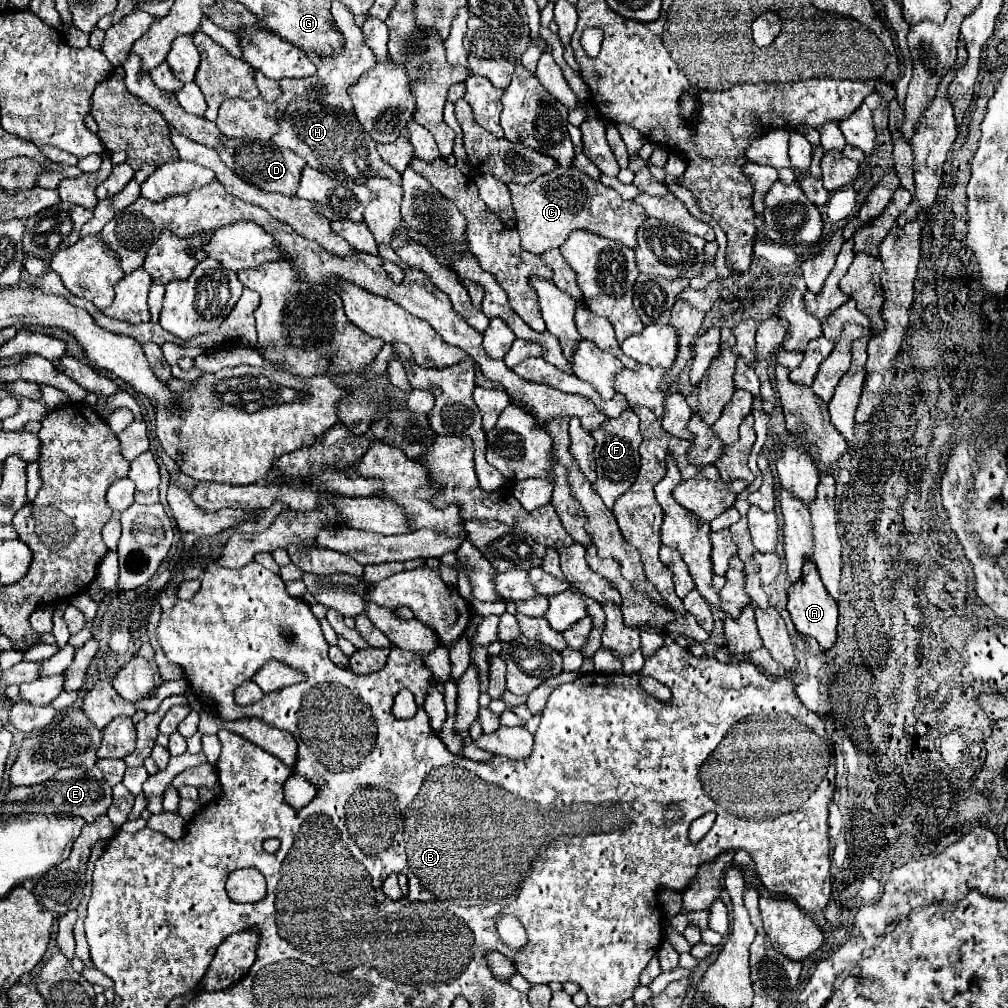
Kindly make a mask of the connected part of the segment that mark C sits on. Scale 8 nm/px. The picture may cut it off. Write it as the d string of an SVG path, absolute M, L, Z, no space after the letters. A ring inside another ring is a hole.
M575 166L553 168L547 176L533 180L531 184L507 184L515 210L515 230L521 236L521 248L531 254L543 254L545 250L559 248L573 230L587 230L603 238L611 238L619 244L635 248L637 228L645 222L647 214L633 202L623 200L613 188L591 180Z

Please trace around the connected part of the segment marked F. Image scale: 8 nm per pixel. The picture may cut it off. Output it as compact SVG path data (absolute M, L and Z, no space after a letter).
M625 410L619 418L605 420L593 434L595 438L595 462L597 462L597 482L593 484L593 490L603 498L607 508L613 508L615 500L625 494L631 484L637 478L639 472L639 418L633 414L633 410Z

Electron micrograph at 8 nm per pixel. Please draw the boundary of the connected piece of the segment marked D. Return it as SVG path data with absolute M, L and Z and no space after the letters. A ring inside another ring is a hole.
M227 138L227 148L219 152L225 166L229 166L241 180L247 180L249 184L265 190L265 192L281 192L285 196L295 196L299 188L301 170L305 168L305 160L299 158L291 150L279 150L273 142L261 142L261 140L247 140L247 138Z

